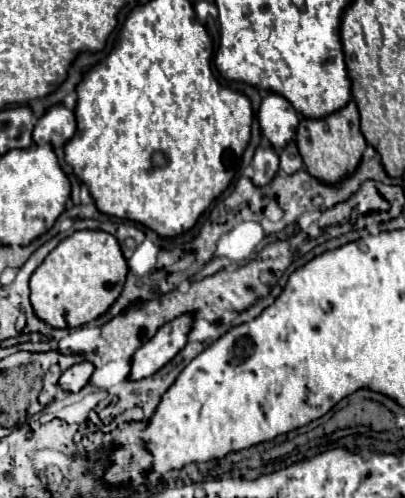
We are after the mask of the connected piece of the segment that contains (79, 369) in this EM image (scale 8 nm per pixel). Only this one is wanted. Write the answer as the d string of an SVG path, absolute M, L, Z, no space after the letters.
M87 360L71 366L69 370L65 370L65 372L61 374L61 378L59 378L59 388L61 388L63 392L79 392L79 390L89 382L93 370L95 370L95 368L91 368L91 362L87 362Z

